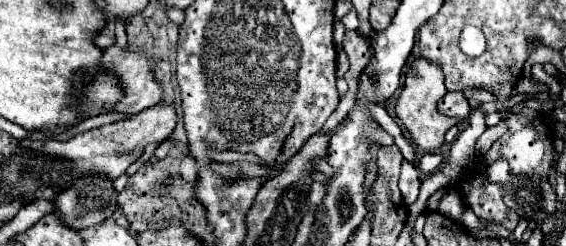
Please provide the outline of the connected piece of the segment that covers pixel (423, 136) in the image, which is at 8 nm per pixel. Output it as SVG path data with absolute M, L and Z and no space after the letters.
M419 57L411 63L409 71L405 73L405 83L403 83L403 91L397 99L397 117L401 119L401 123L405 125L405 129L411 135L413 145L417 145L419 151L425 153L435 153L443 141L445 141L445 133L449 127L453 127L457 123L457 119L441 115L437 111L437 101L447 93L445 83L443 83L443 71L439 71L439 67L435 67L435 63L427 63L427 59Z

